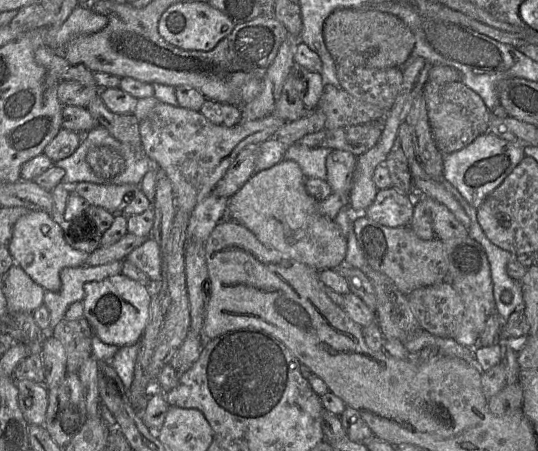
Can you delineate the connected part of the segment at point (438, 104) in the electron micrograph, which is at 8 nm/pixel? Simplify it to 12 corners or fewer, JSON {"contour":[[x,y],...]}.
{"contour":[[462,82],[422,95],[445,155],[488,132],[490,110]]}

